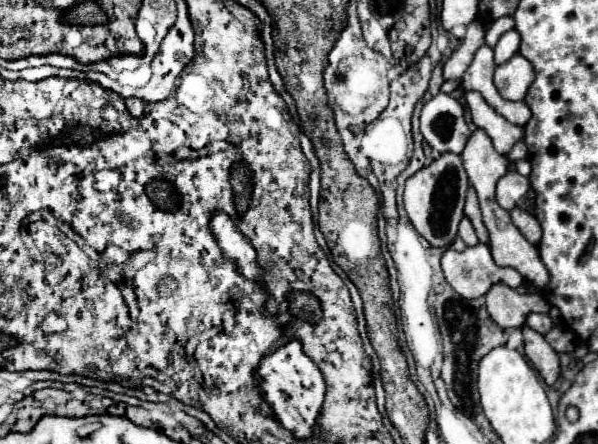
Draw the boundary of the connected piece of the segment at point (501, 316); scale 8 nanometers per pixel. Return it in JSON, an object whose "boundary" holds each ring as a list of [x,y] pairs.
{"boundary":[[[496,283],[486,293],[486,307],[500,327],[524,327],[530,313],[548,313],[552,305],[546,301],[544,293],[520,295],[520,291],[504,283]]]}

